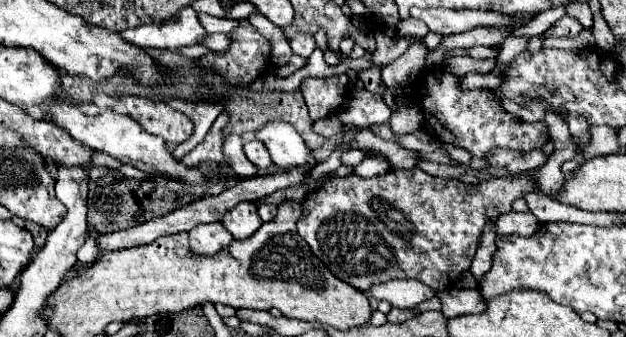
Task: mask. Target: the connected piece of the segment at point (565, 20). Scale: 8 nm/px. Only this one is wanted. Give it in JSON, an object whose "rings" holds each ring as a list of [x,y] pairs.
{"rings":[[[563,16],[561,20],[557,20],[547,32],[545,36],[577,36],[583,30],[583,26],[571,18],[571,16]]]}

